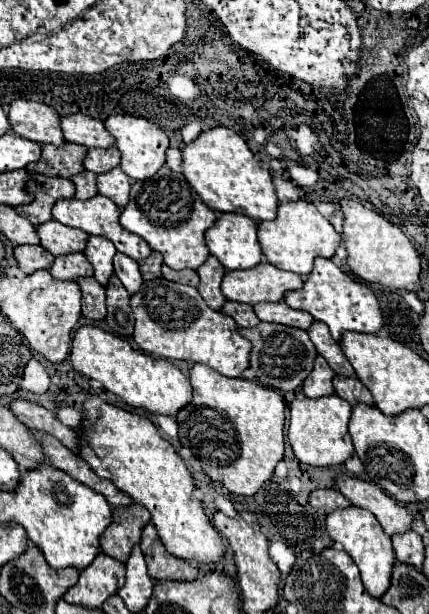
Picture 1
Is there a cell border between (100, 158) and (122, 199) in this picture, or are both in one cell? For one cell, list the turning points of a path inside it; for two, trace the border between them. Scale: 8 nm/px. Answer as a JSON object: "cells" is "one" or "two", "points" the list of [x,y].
{"cells":"two","points":[[97,176],[100,176],[101,174],[106,173],[106,171],[111,171],[114,167],[119,166]]}

